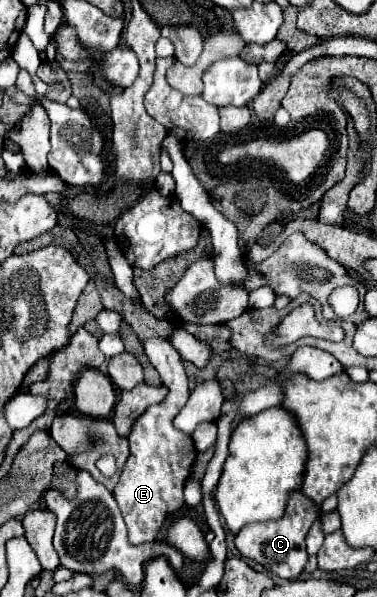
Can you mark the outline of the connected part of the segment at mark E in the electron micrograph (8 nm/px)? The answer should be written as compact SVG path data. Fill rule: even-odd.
M149 337L143 341L145 355L151 365L159 371L161 381L169 387L169 395L163 403L149 407L135 423L131 435L127 437L131 443L131 457L123 467L121 479L113 491L117 505L123 513L123 521L129 531L129 543L141 545L149 543L157 537L159 527L163 525L169 513L175 513L183 505L183 485L191 473L193 459L197 455L191 437L183 435L173 427L173 417L181 411L181 407L189 399L187 375L177 351L161 337Z

